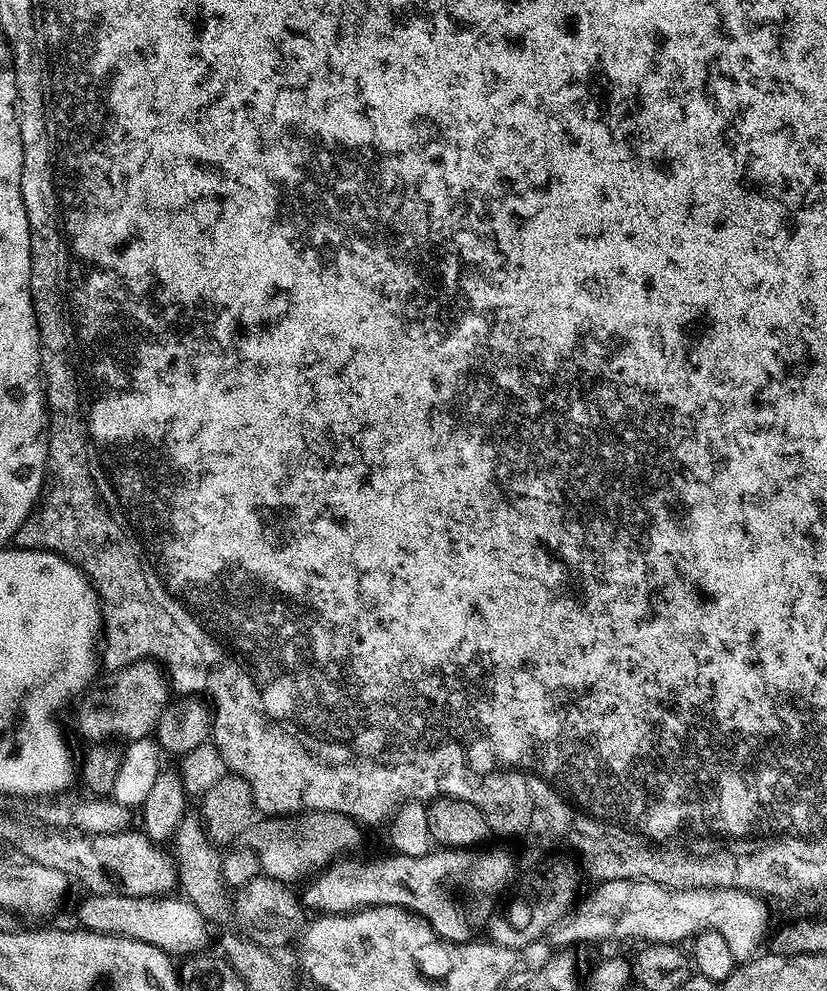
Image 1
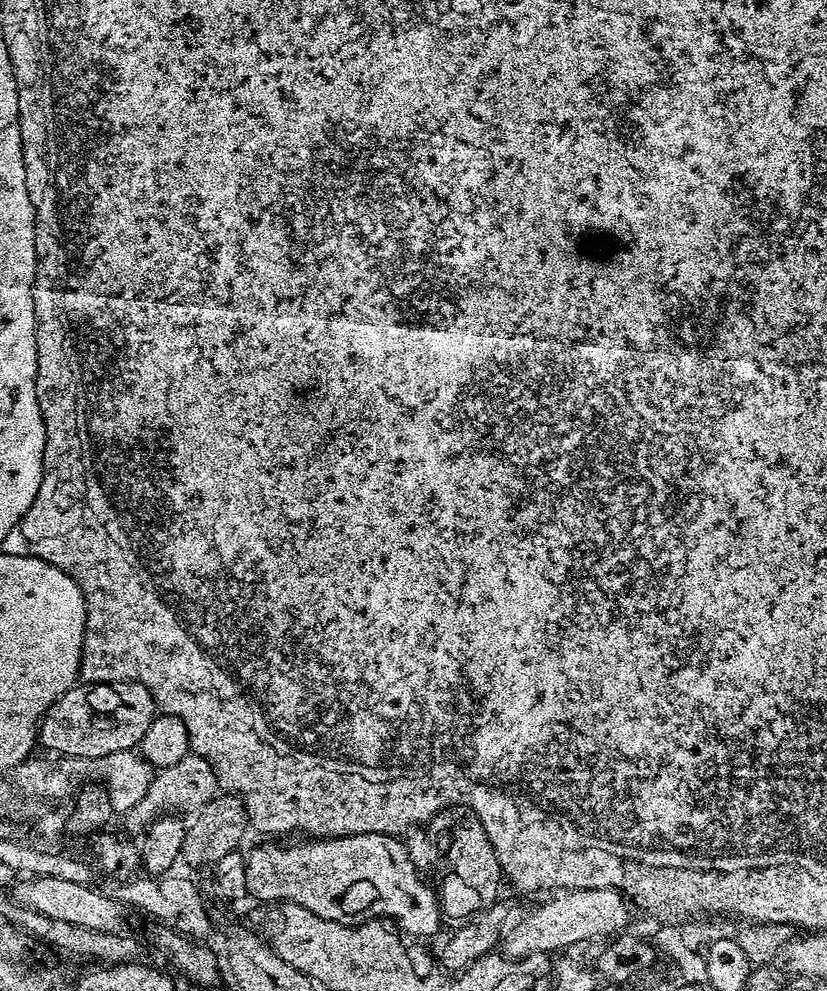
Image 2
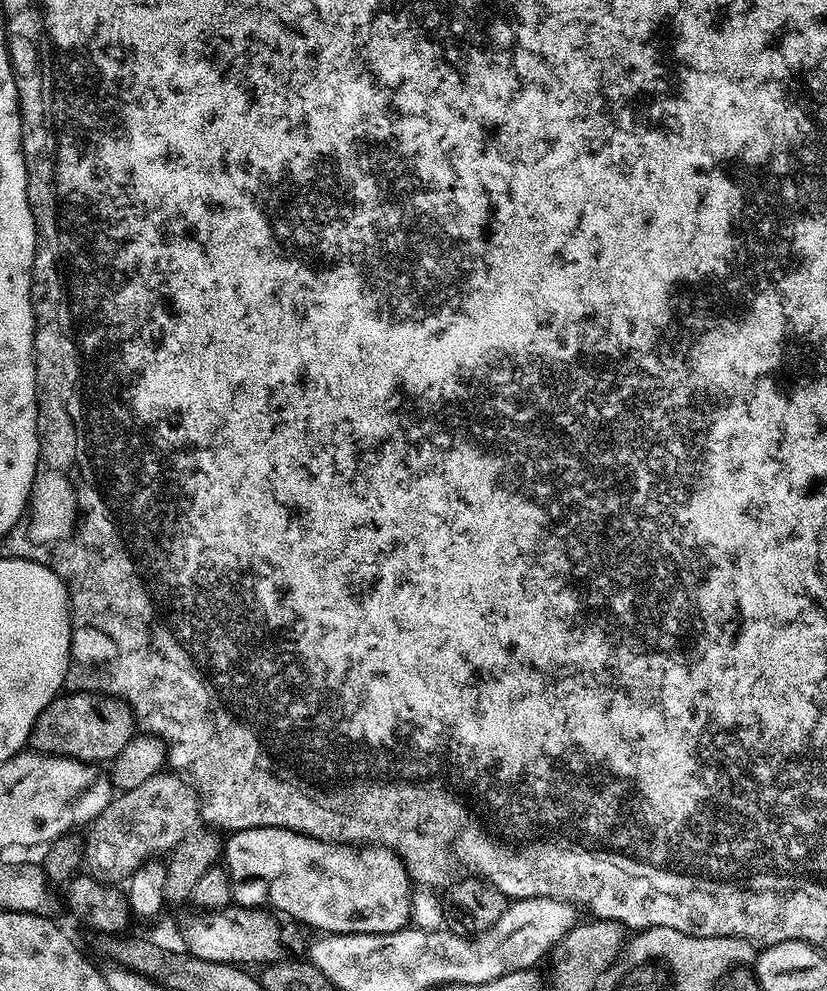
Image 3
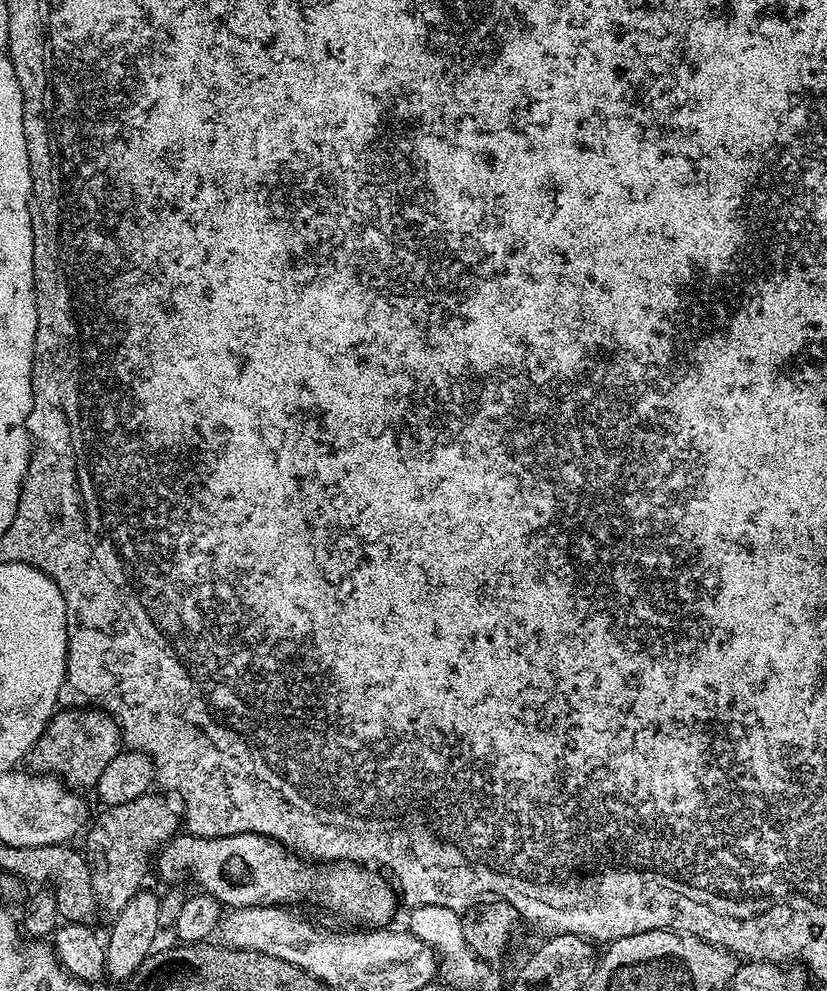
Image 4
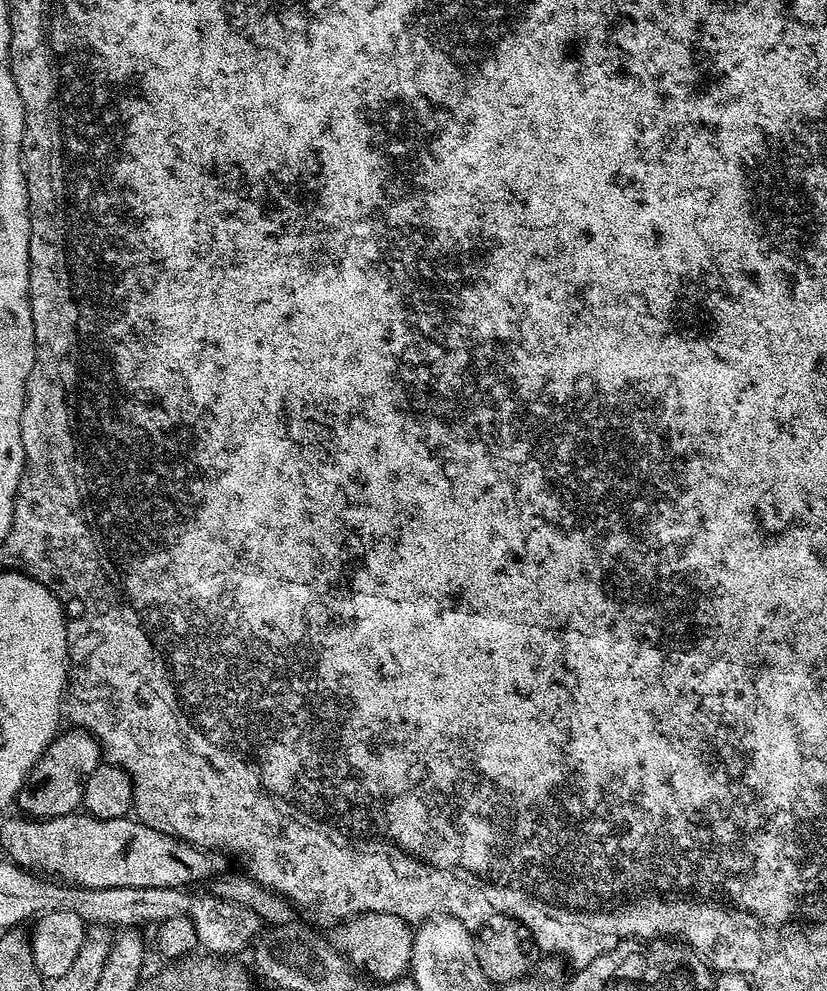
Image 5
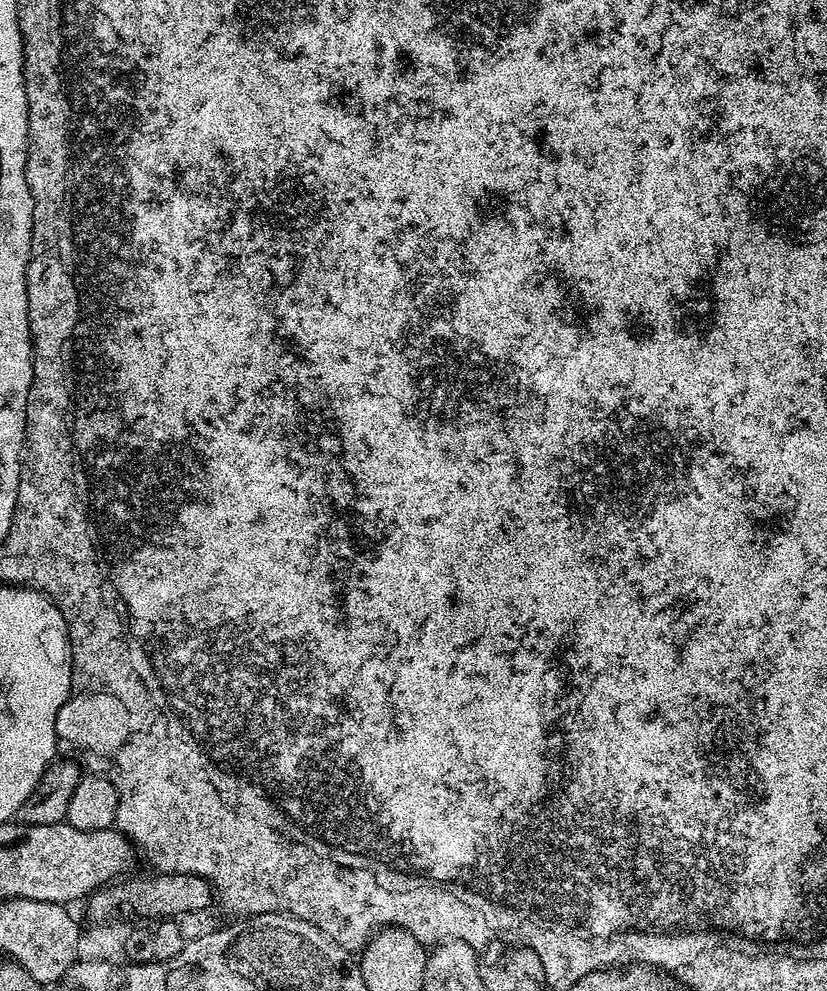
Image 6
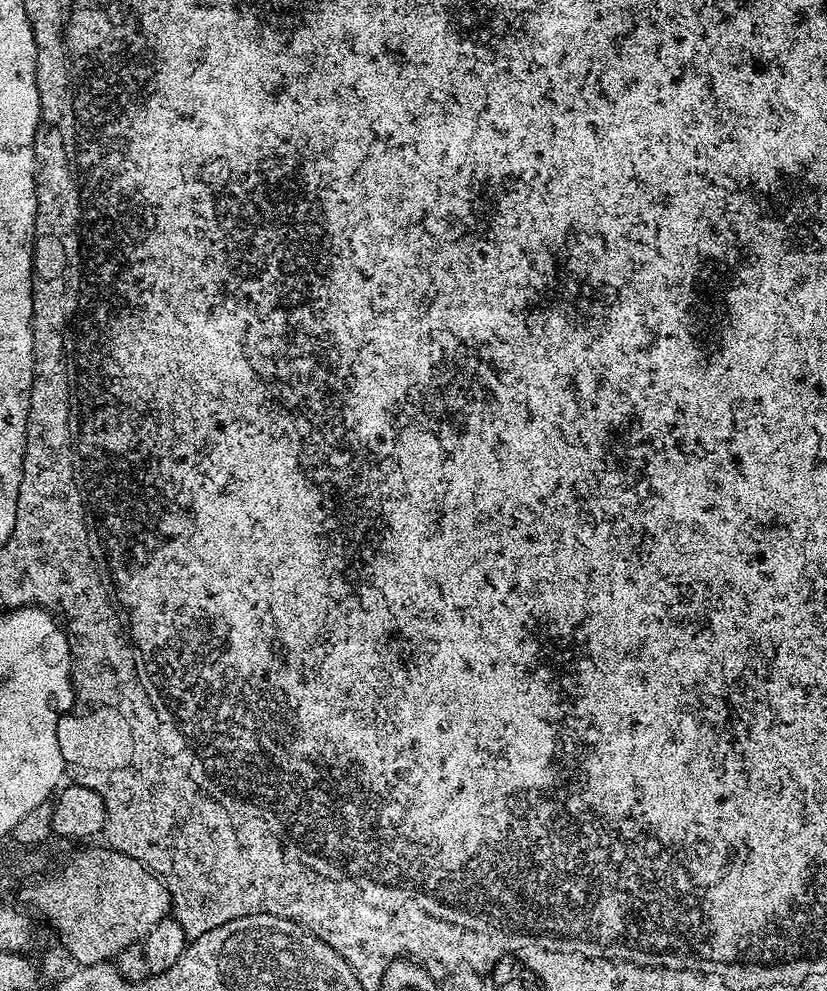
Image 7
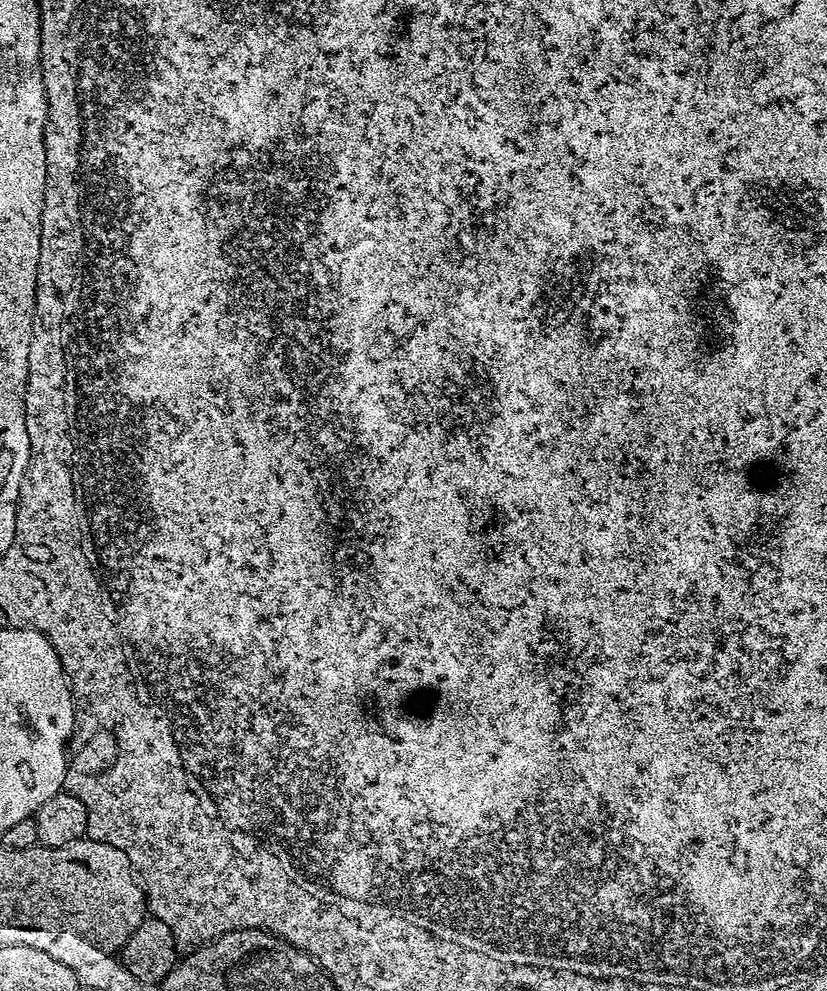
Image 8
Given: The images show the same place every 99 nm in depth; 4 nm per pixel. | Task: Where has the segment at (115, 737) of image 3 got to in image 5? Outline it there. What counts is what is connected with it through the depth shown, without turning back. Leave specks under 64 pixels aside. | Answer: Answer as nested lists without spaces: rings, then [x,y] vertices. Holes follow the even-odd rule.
[[[76,726],[73,732],[61,731],[52,737],[52,741],[42,750],[42,754],[28,771],[28,777],[20,787],[14,801],[25,817],[47,818],[70,815],[81,807],[84,799],[84,780],[102,763],[100,741],[83,728]]]

